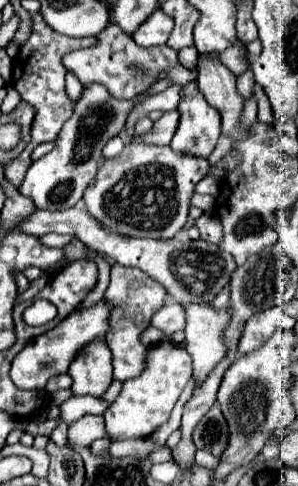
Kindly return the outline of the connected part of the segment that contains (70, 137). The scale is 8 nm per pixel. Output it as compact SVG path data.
M91 85L91 89L85 89L83 97L75 105L71 119L65 123L65 127L59 133L57 147L45 157L31 163L19 187L19 193L33 199L37 209L63 211L75 205L83 197L83 191L87 189L87 185L95 179L105 143L123 131L129 111L141 99L143 97L137 97L131 101L115 101L107 93L107 89L103 89L103 85Z

